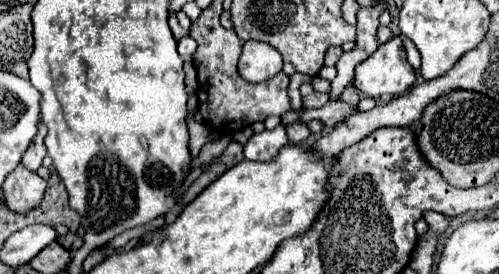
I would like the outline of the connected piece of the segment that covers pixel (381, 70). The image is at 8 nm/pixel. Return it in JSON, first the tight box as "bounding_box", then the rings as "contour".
{"bounding_box":[354,38,416,98],"contour":[[[390,38],[386,44],[380,44],[374,54],[370,54],[366,60],[362,60],[356,66],[356,74],[354,74],[354,86],[370,98],[378,98],[382,94],[392,94],[392,96],[404,94],[414,86],[414,80],[416,80],[416,72],[406,60],[406,50],[400,38]]]}

